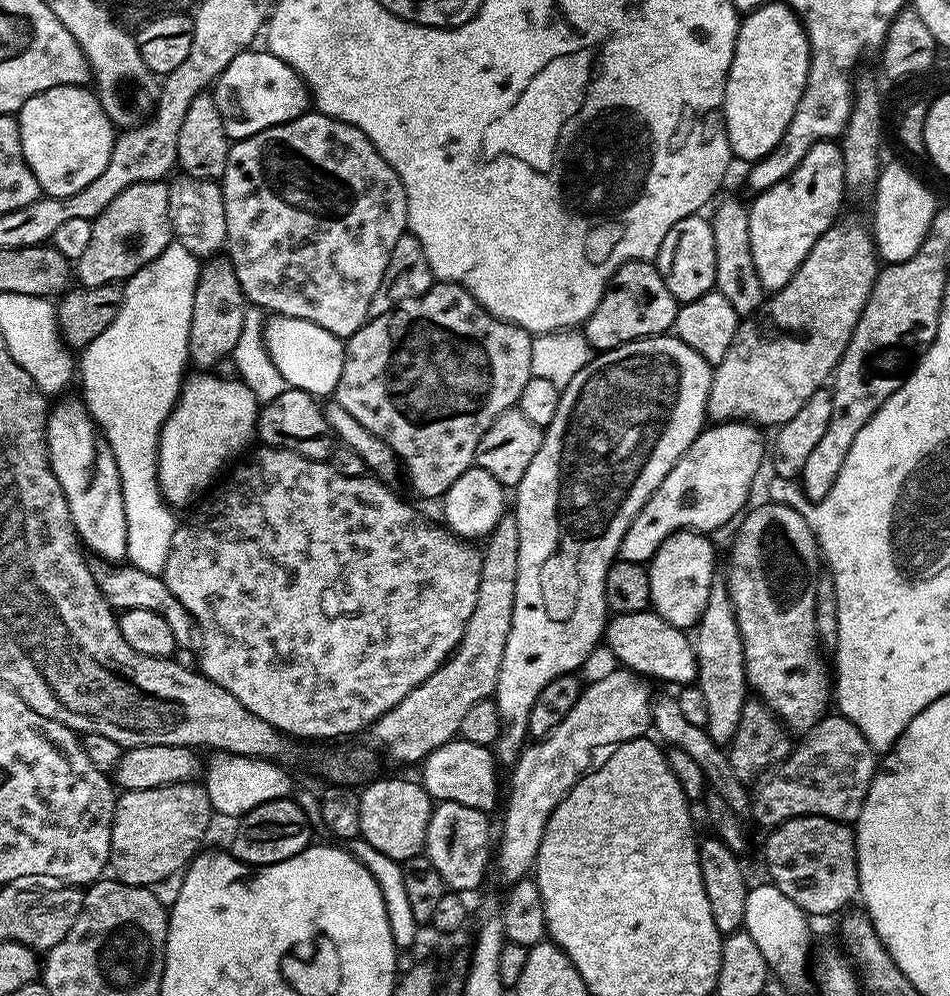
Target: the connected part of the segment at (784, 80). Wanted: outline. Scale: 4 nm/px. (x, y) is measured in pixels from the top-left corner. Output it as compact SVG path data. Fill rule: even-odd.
M766 2L741 19L734 46L734 58L730 62L726 78L722 109L724 129L728 132L732 154L737 161L761 160L766 154L770 154L770 150L774 150L774 146L778 146L778 142L782 142L782 134L786 134L786 126L790 126L790 118L794 118L794 110L798 110L798 98L802 98L809 70L808 36L804 33L800 19L796 17L796 11L788 3Z

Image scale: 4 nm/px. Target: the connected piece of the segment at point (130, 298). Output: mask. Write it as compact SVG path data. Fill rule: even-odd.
M173 242L162 250L156 258L142 270L138 270L123 285L124 301L118 310L118 318L94 338L83 349L80 360L80 384L84 387L82 399L88 413L96 422L96 427L106 438L118 462L118 474L122 486L122 502L126 510L128 533L127 563L146 574L161 575L166 566L166 558L172 549L172 539L178 527L177 513L164 503L160 493L160 483L156 481L156 459L160 445L160 428L171 414L176 399L180 396L180 386L186 379L184 367L189 367L188 339L190 338L190 318L194 314L194 290L202 264L197 256L190 254L186 246Z

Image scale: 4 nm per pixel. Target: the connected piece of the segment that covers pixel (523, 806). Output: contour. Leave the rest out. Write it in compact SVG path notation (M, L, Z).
M619 671L606 673L601 680L594 681L589 688L587 685L581 691L578 702L574 702L570 714L566 714L566 718L562 718L562 722L554 726L552 733L543 740L529 743L521 751L515 764L511 765L512 781L509 784L507 781L506 784L508 802L504 806L504 821L498 824L498 847L494 852L495 863L496 861L500 863L500 872L508 882L523 880L533 871L538 846L542 842L542 834L546 830L546 822L550 814L558 806L558 802L562 802L564 795L583 778L585 772L593 767L594 761L601 755L600 748L611 750L618 744L639 740L647 733L644 731L649 731L654 696L648 693L647 686L643 684L645 681L637 673Z

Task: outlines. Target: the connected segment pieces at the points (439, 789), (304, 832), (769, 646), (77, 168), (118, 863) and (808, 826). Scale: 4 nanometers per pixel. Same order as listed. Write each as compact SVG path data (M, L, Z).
M459 738L451 740L438 746L438 750L434 750L426 757L420 770L419 783L424 785L433 801L462 802L462 806L474 806L478 810L491 813L496 799L499 796L501 799L502 780L500 784L499 772L501 769L489 745L466 742Z
M295 799L271 800L244 816L239 817L236 833L232 836L231 855L243 864L259 866L262 864L277 864L286 858L294 858L302 849L313 843L314 826L308 820L308 815L300 809Z
M775 502L763 503L757 508L749 507L739 521L740 529L732 540L732 557L728 560L726 583L734 614L738 618L738 630L742 634L744 669L748 675L749 689L789 729L807 730L814 727L829 711L834 696L834 680L829 665L827 668L823 658L816 653L818 641L814 626L814 602L816 581L822 572L822 557L816 543L816 533L806 518L798 514L798 510Z
M59 84L42 94L34 94L20 108L20 141L24 161L38 178L41 193L46 196L78 194L110 162L114 125L102 110L95 91L79 84Z
M200 782L167 784L150 790L121 791L116 802L116 813L112 816L111 867L116 867L115 875L125 884L156 886L159 880L179 873L201 851L200 843L212 824L214 813L208 792Z
M799 816L793 820L782 822L777 828L771 829L765 836L768 837L764 840L764 864L768 867L769 874L772 875L769 876L771 883L775 884L778 890L782 890L782 894L786 894L786 898L790 898L790 902L794 902L800 907L801 913L807 914L812 918L815 918L815 916L828 916L831 912L840 914L851 905L848 903L852 899L854 901L857 899L860 891L860 875L858 874L858 866L856 865L856 834L847 823L831 820L830 818L822 818L821 816Z

